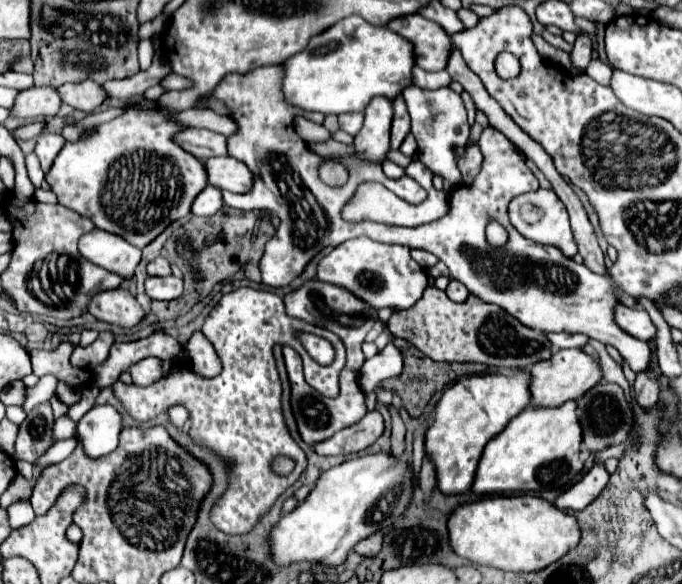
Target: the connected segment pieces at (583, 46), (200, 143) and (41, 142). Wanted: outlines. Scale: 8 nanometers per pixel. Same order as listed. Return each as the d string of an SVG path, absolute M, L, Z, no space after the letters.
M584 31L579 35L574 43L573 49L570 53L572 65L578 69L586 69L592 55L592 42L589 34Z
M186 127L174 135L174 143L188 153L216 153L216 155L196 155L204 159L226 155L226 137L210 129Z
M42 133L38 137L38 145L36 145L36 155L42 163L42 169L48 171L52 167L54 157L60 153L62 145L64 145L64 137L60 133Z

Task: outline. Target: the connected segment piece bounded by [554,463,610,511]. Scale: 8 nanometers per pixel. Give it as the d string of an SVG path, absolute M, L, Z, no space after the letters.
M596 463L578 483L574 483L570 489L566 489L554 501L554 505L562 511L582 511L602 493L608 479L610 479L610 473L606 471L604 463Z

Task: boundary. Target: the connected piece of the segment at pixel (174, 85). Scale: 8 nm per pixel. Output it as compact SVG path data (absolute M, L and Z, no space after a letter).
M172 73L165 77L160 83L167 91L182 90L192 86L192 82L180 75Z

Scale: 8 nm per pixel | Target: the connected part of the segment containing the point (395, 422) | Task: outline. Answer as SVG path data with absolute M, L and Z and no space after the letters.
M390 405L387 406L387 409L392 416L392 431L390 438L391 453L394 457L402 459L402 455L404 455L406 427L400 417L399 411L396 408Z

